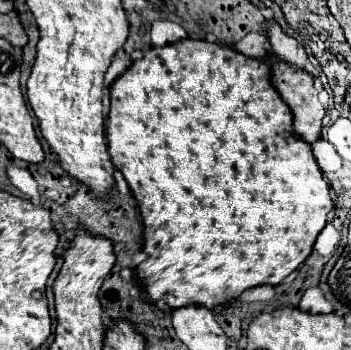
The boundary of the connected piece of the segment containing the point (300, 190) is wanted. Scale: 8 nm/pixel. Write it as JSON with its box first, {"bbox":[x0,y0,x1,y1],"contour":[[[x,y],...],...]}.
{"bbox":[106,39,332,309],"contour":[[[180,39],[176,43],[168,43],[164,47],[152,47],[144,51],[144,57],[134,61],[112,85],[110,85],[110,111],[106,121],[106,141],[112,165],[124,175],[128,187],[140,207],[144,221],[144,251],[148,259],[138,265],[138,277],[144,279],[150,301],[164,299],[172,309],[182,305],[204,305],[212,309],[232,297],[238,297],[242,291],[256,285],[278,285],[286,279],[310,253],[312,245],[326,225],[326,215],[332,209],[332,199],[328,185],[322,177],[322,171],[312,155],[308,143],[302,143],[294,135],[290,123],[290,109],[282,103],[282,97],[272,87],[270,79],[272,71],[268,63],[246,57],[232,47],[210,43],[206,39]]]}

